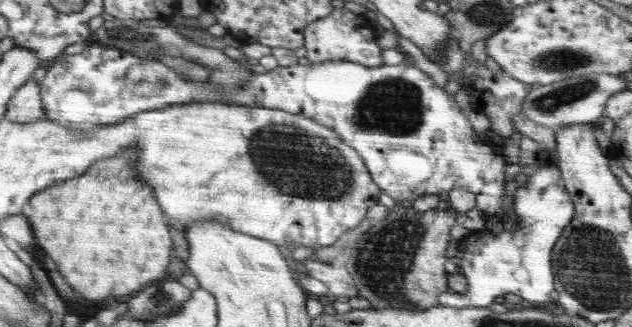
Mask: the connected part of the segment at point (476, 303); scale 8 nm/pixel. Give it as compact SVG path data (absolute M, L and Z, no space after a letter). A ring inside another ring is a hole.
M545 158L539 162L541 166L528 177L527 183L516 188L516 230L496 235L485 231L479 237L471 232L459 242L459 250L464 254L457 263L468 287L464 293L442 295L442 305L454 308L489 307L496 296L504 296L506 292L518 294L532 304L542 304L555 290L552 278L557 275L553 271L553 249L561 239L562 228L576 216L576 207L562 178L561 168L548 163Z

